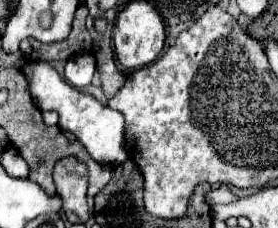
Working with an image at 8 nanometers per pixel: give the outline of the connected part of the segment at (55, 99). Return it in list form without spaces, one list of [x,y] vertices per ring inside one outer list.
[[[26,61],[22,67],[22,73],[28,79],[28,89],[32,95],[32,101],[38,109],[54,109],[60,115],[60,127],[74,133],[80,143],[86,147],[86,151],[104,165],[120,165],[128,155],[124,149],[124,117],[110,109],[108,105],[102,105],[92,95],[78,91],[76,87],[68,85],[58,71],[46,63],[46,61]]]

